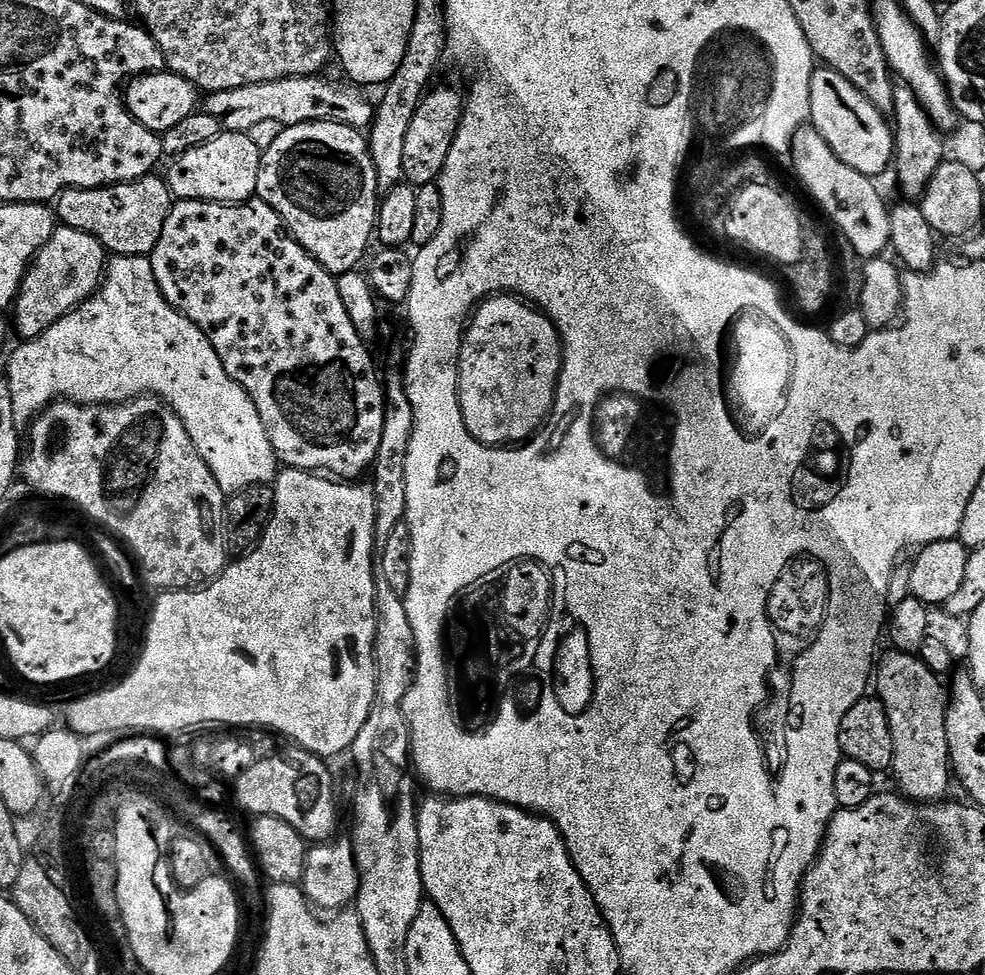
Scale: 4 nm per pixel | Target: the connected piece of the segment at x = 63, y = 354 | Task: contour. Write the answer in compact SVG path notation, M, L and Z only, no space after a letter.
M112 256L96 293L66 314L38 338L25 340L8 360L6 379L14 402L17 425L28 426L49 404L71 400L74 404L124 404L141 396L155 396L176 411L186 426L198 454L210 466L225 494L235 494L259 484L271 485L278 475L276 451L262 426L251 396L226 374L222 358L200 327L179 308L172 308L154 278L147 256Z

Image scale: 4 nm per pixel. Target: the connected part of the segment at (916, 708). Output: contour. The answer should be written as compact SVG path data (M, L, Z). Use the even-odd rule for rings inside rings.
M889 651L884 661L879 661L874 672L874 692L886 706L886 718L890 718L890 734L894 738L894 759L890 769L900 783L899 791L913 802L940 802L948 792L948 783L953 783L954 773L948 758L946 738L946 688L940 685L941 677L924 665L919 655L911 652Z

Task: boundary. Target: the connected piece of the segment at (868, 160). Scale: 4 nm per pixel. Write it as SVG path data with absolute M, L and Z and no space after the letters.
M827 66L817 67L812 73L812 114L810 117L811 127L826 138L830 150L846 162L858 174L869 178L877 178L884 171L891 169L896 154L896 137L893 125L889 117L878 111L874 102L862 94L842 74L833 72Z

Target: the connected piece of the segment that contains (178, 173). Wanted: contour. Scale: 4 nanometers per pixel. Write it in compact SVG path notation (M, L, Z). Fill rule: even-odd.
M224 131L218 138L214 138L214 142L206 142L206 146L198 146L171 161L172 169L166 173L168 189L172 191L176 200L209 200L215 204L246 204L256 196L261 159L262 149L254 146L254 142L248 135Z

